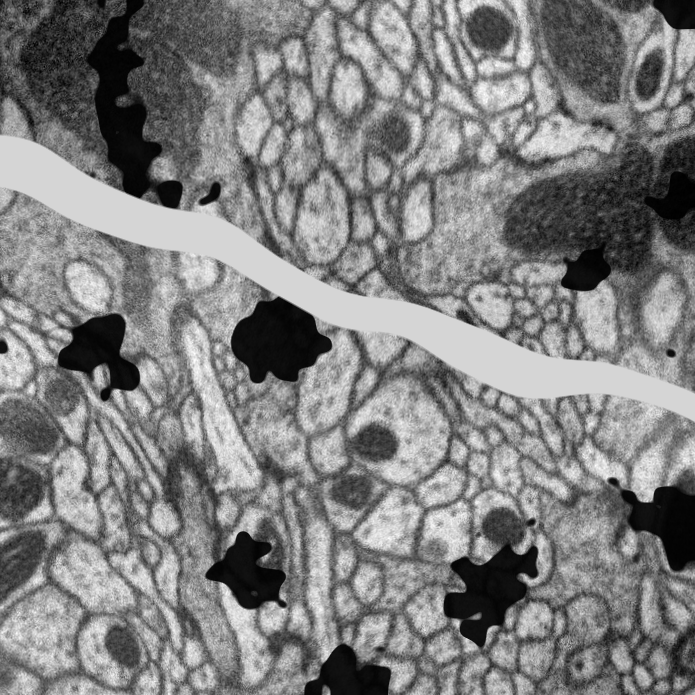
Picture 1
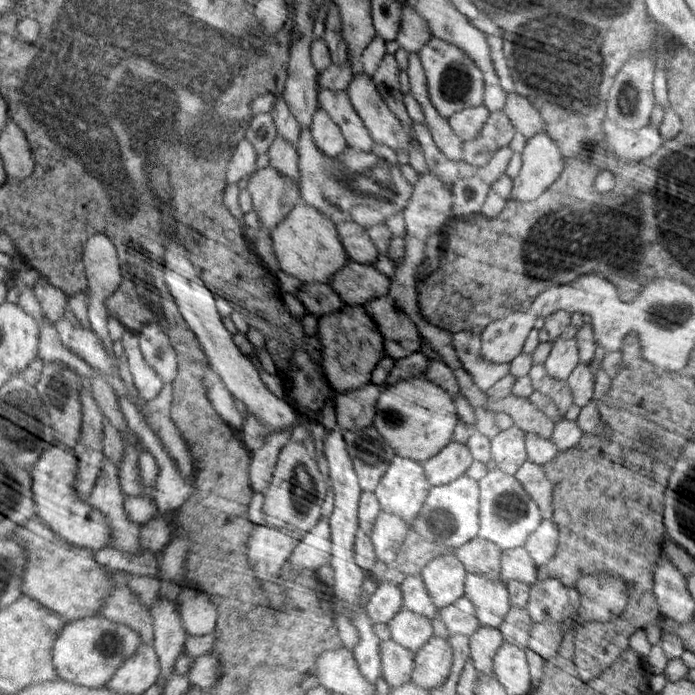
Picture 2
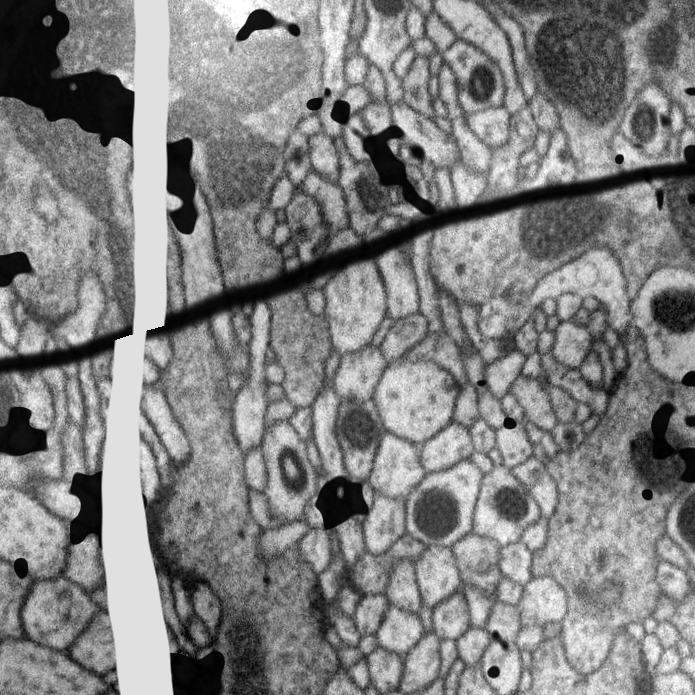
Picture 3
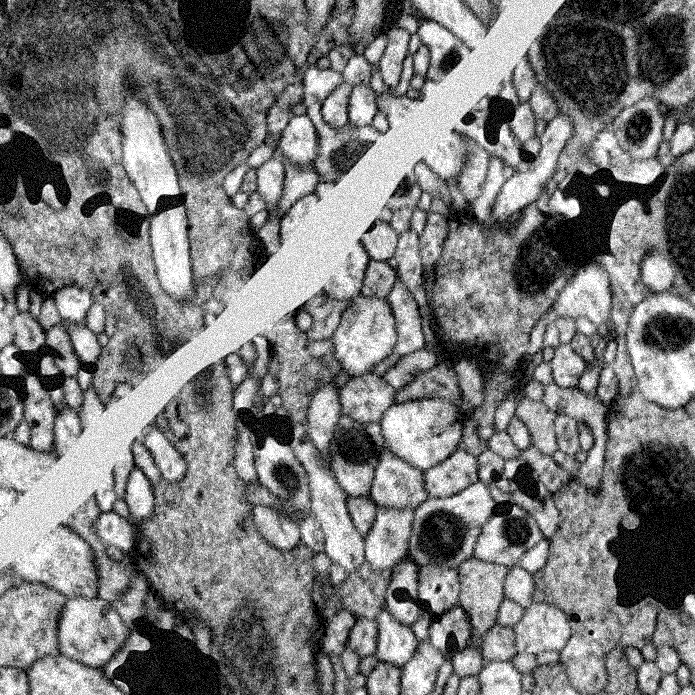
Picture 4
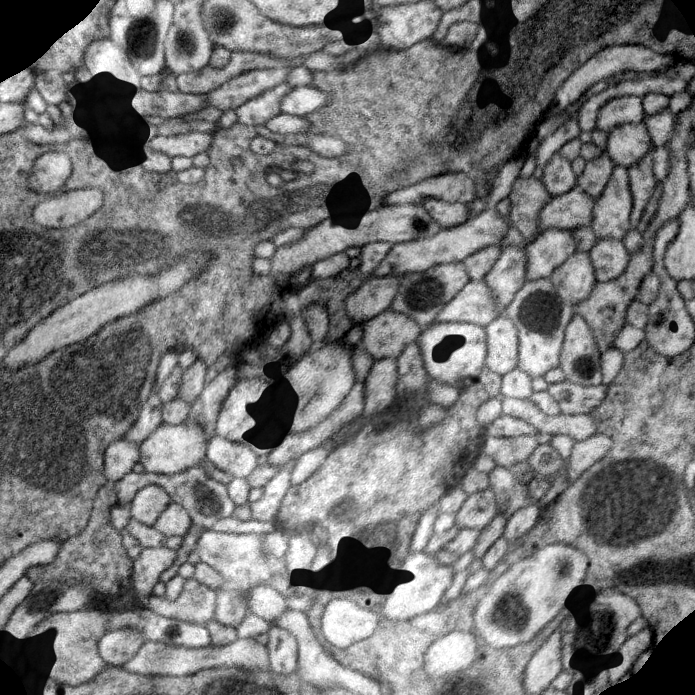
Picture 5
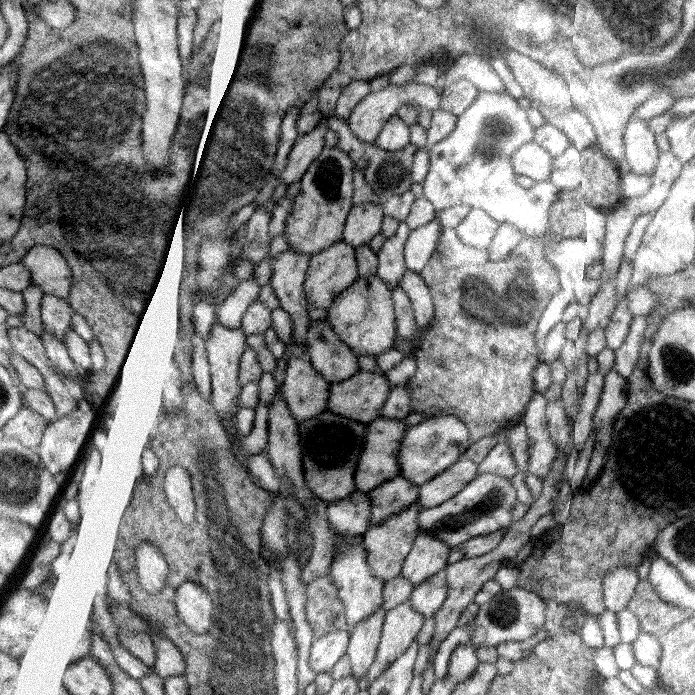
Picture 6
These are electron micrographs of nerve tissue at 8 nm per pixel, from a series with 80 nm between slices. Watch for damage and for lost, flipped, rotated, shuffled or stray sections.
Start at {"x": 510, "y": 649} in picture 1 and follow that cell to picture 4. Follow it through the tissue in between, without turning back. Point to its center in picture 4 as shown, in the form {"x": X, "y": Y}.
{"x": 500, "y": 645}

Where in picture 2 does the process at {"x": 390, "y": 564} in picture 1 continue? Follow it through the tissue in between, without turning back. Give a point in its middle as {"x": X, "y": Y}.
{"x": 417, "y": 551}

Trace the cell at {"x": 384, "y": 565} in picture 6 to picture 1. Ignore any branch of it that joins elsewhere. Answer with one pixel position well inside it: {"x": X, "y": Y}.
{"x": 402, "y": 642}

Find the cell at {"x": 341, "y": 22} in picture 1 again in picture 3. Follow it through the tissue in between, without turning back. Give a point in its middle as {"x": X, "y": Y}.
{"x": 378, "y": 119}

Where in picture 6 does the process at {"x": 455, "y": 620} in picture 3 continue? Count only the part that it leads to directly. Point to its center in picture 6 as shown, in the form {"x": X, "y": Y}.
{"x": 429, "y": 594}

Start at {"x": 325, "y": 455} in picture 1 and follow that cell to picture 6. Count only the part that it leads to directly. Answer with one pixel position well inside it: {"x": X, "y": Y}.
{"x": 359, "y": 399}

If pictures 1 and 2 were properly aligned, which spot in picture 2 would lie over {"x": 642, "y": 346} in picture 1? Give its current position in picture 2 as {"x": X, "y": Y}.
{"x": 651, "y": 351}

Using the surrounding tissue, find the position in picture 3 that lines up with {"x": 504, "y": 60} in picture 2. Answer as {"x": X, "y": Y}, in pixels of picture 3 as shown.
{"x": 525, "y": 61}

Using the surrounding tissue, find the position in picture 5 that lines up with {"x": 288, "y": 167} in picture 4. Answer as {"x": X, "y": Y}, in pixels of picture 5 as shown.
{"x": 177, "y": 431}

